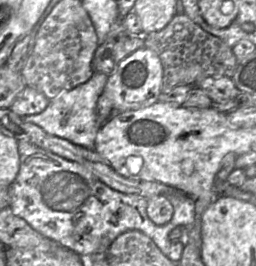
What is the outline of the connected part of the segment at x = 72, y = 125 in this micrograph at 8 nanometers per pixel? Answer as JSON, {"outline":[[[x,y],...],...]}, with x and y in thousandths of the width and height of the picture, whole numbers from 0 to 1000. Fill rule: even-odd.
{"outline":[[[367,271],[332,312],[199,372],[172,417],[82,440],[86,455],[133,466],[203,511],[254,523],[344,564],[367,564],[375,508],[398,474],[375,436],[375,395],[406,342],[418,297],[418,282]]]}

